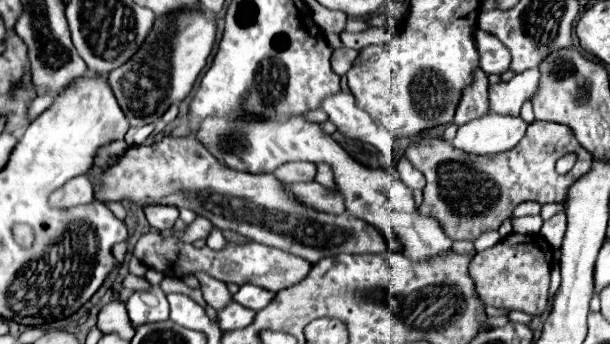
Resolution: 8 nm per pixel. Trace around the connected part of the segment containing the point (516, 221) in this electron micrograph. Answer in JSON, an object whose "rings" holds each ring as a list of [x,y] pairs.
{"rings":[[[524,216],[524,218],[512,218],[512,228],[516,234],[538,234],[542,226],[542,218],[540,216]]]}

